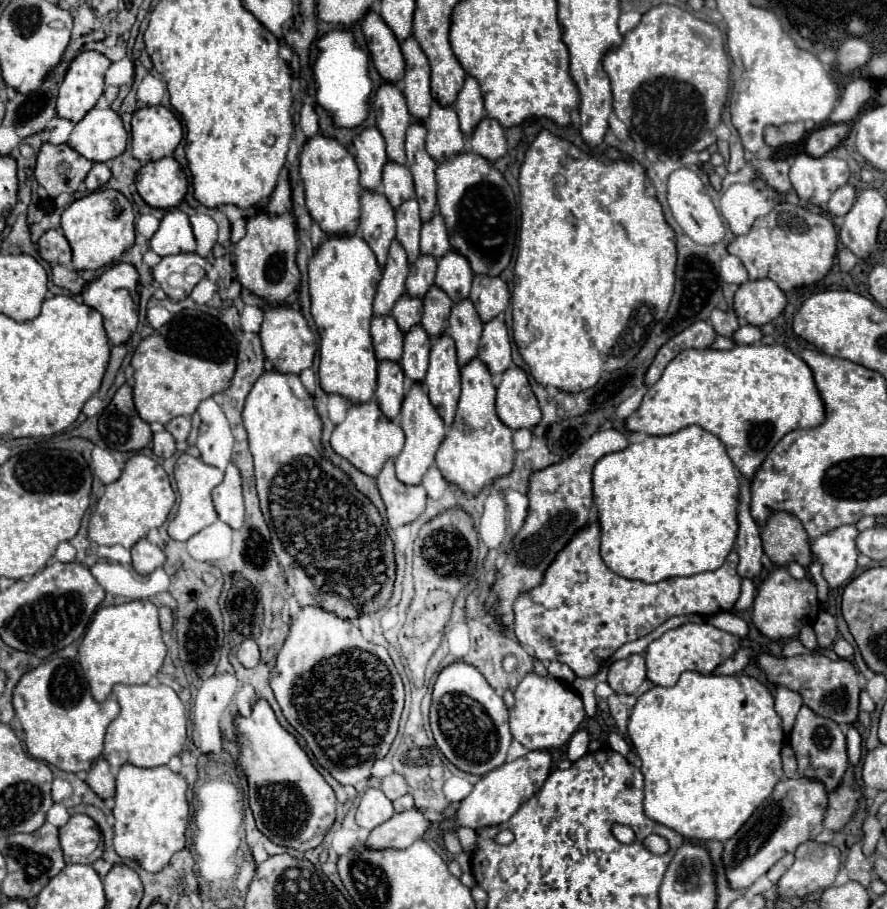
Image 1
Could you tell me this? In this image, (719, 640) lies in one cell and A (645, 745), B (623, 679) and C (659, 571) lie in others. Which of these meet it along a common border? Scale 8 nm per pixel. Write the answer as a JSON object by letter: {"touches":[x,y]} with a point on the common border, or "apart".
{"A":{"touches":[680,676]},"B":{"touches":[645,664]},"C":"apart"}

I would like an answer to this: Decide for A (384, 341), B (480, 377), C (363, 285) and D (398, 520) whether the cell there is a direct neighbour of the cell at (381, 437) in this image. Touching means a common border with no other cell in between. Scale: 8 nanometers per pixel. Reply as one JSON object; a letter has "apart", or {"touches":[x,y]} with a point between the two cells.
{"A":"apart","B":"apart","C":{"touches":[361,402]},"D":{"touches":[383,467]}}

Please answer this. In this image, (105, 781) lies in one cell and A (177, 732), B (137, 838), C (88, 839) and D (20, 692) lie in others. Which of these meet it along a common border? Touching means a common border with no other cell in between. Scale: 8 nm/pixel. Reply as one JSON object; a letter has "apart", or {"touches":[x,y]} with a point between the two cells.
{"A":{"touches":[110,767]},"B":{"touches":[115,789]},"C":"apart","D":{"touches":[91,763]}}

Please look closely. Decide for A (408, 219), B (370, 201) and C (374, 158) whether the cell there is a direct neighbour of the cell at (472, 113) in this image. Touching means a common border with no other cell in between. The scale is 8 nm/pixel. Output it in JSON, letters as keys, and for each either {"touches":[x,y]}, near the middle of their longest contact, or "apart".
{"A":"apart","B":"apart","C":"apart"}

